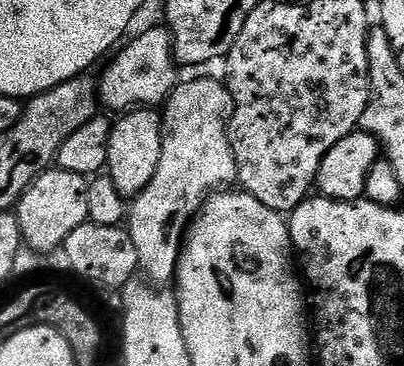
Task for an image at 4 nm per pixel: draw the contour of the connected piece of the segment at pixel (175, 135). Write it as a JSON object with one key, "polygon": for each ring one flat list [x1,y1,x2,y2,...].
{"polygon":[[222,79,180,83,165,101,164,112,161,112,163,145,157,174,153,174,149,186,134,197,129,208,133,246,137,246,142,275,152,285,167,286,163,284,170,285,174,281,179,253,185,247,185,233,203,200,216,190,236,183,237,166,227,137,231,109,231,92]]}

